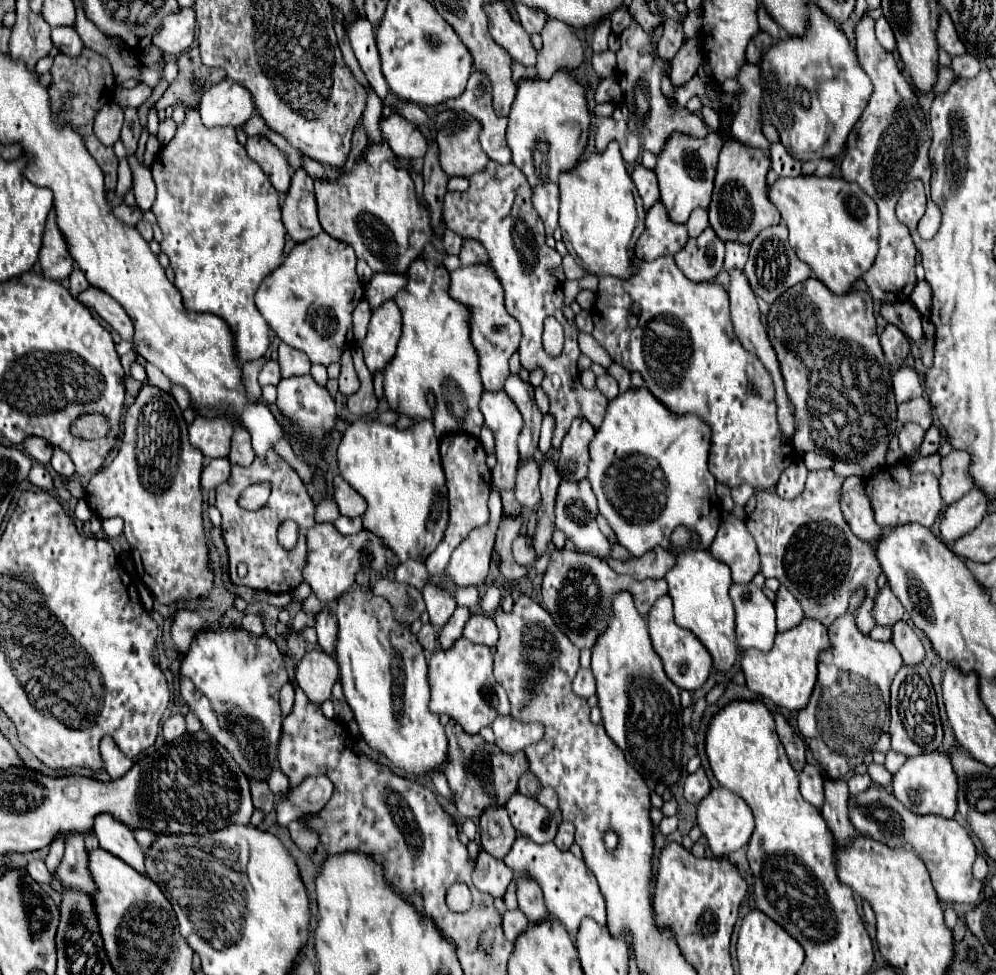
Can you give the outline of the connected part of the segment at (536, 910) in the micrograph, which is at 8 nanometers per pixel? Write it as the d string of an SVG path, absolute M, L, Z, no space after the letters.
M518 875L518 881L516 881L516 887L518 887L518 905L520 905L520 911L528 917L530 923L536 923L540 919L544 919L548 915L546 911L546 905L544 905L544 899L542 899L542 889L538 887L538 883L530 877L522 877Z

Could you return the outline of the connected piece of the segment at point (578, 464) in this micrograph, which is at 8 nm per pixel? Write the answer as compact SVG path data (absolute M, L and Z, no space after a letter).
M574 419L570 431L566 433L560 449L560 459L558 459L558 471L562 479L568 481L580 481L588 473L588 447L594 439L594 425L586 419Z

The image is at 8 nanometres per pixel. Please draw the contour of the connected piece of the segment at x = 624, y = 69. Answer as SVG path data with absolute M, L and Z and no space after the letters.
M632 21L630 27L626 27L620 33L620 49L616 53L618 55L618 75L616 77L624 91L624 99L626 99L628 111L630 111L628 129L640 137L642 149L648 149L654 155L658 155L658 151L662 149L662 143L674 131L690 133L696 137L704 137L708 133L708 127L704 125L704 121L698 115L694 115L686 107L670 101L662 93L662 77L670 75L670 63L658 55L658 41L662 37L662 31L664 31L662 23L652 31L644 31L642 25Z

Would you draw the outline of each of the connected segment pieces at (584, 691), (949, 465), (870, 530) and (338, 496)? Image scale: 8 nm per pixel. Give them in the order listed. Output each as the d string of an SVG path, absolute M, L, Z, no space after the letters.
M578 669L576 673L576 679L574 679L574 693L588 699L592 695L596 695L596 681L594 681L594 675L592 675L592 669Z
M954 449L942 459L942 477L940 477L940 493L946 505L958 501L970 489L974 489L974 479L970 479L970 463L972 457L968 451Z
M846 477L840 489L840 507L852 533L876 543L882 535L882 527L874 521L874 511L864 489L862 477Z
M340 475L334 477L332 485L334 485L334 499L342 515L356 517L366 513L366 501L362 499L362 495L358 495L358 491L354 491Z

